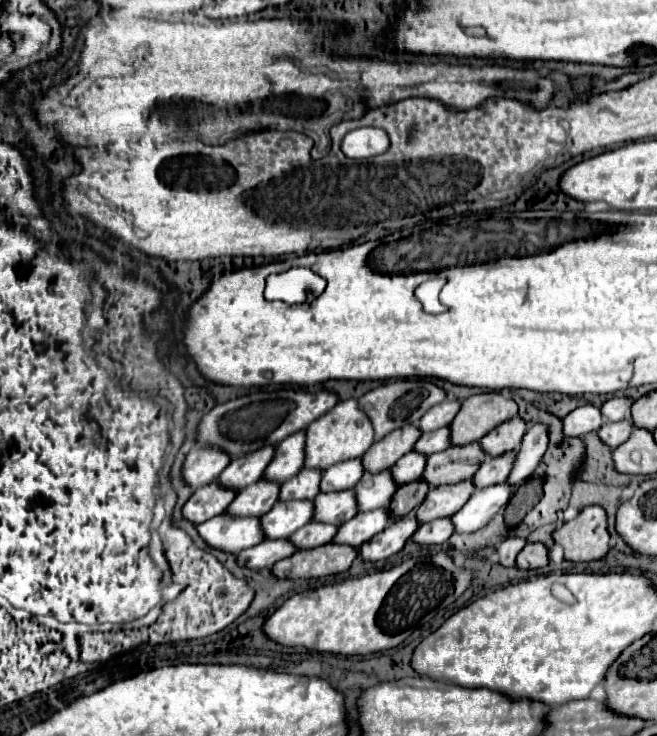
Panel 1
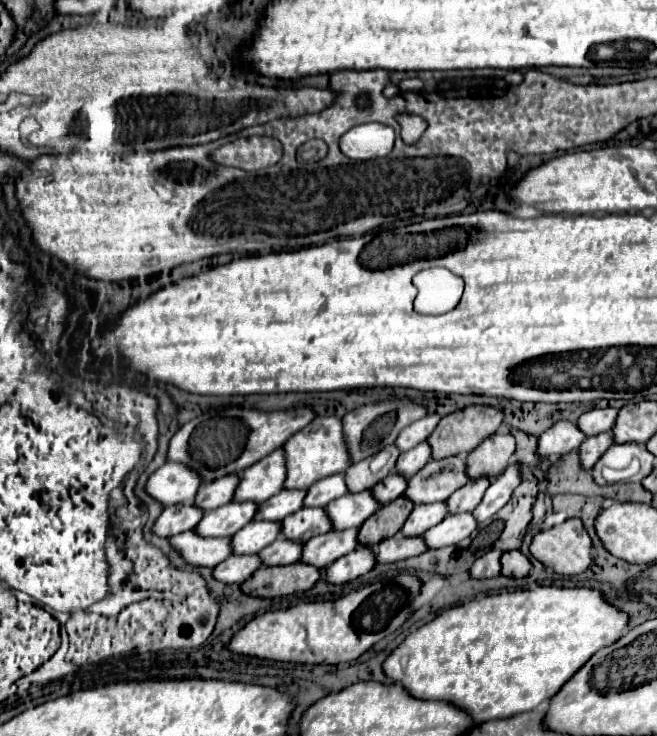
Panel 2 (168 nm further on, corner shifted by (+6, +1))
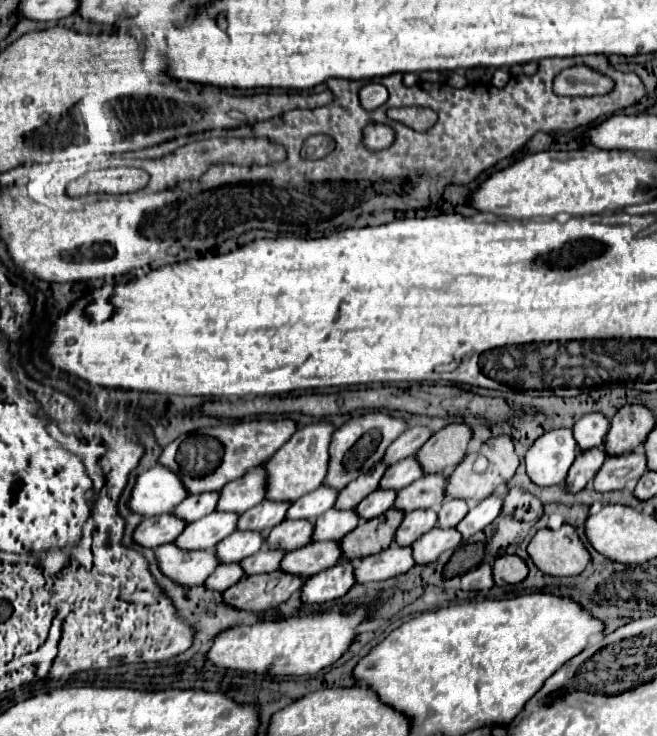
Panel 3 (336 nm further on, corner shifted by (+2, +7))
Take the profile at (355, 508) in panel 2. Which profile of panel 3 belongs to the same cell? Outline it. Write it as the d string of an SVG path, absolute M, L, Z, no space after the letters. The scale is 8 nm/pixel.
M328 509L328 513L320 515L314 523L314 533L312 541L340 541L346 533L356 529L360 519L356 517L354 511L338 511L338 509Z

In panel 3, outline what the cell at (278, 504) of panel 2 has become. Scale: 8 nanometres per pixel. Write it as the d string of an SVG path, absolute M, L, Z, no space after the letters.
M262 501L260 505L248 509L248 513L242 513L236 529L238 531L258 531L258 533L270 533L274 525L284 521L284 515L288 511L290 503L282 501Z

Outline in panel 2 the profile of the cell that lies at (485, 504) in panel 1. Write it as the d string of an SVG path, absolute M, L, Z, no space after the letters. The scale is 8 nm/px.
M458 513L458 515L448 515L442 523L438 523L436 527L428 529L424 533L424 539L428 541L430 549L438 549L438 547L446 547L446 545L456 545L464 539L468 539L476 529L476 517L472 513Z

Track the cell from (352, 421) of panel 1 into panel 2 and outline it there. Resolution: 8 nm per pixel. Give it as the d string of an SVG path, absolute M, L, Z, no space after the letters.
M336 415L316 417L312 423L308 423L308 427L304 427L300 433L288 439L288 443L284 445L284 451L286 451L286 469L288 469L284 487L288 489L300 489L300 487L308 489L314 481L322 477L344 473L352 463L350 451L344 439L344 431L342 431L342 419Z

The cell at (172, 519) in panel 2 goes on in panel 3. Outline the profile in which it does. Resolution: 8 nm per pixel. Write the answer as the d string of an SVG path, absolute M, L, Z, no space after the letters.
M174 515L148 517L148 519L142 519L140 525L134 529L132 539L134 539L134 543L138 543L142 547L154 549L154 547L172 543L182 533L184 527L186 527L186 523L176 519Z

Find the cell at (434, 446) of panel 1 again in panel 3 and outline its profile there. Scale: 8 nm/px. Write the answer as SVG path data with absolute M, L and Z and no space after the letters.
M406 457L404 461L398 461L396 465L388 467L382 481L380 481L380 489L392 489L392 491L400 491L404 487L408 487L410 483L414 483L420 475L420 467L416 465L416 457Z

